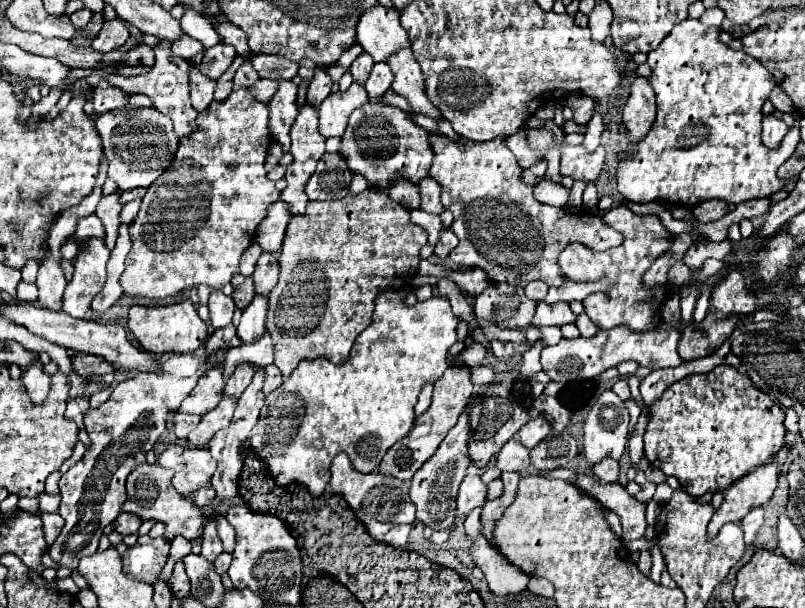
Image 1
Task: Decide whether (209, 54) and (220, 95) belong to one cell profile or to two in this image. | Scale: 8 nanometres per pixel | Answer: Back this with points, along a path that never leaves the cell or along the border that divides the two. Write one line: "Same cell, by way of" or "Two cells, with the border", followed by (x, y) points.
Two cells, with the border (216, 80), (218, 80), (232, 66), (232, 63), (234, 62), (234, 59), (237, 56)

